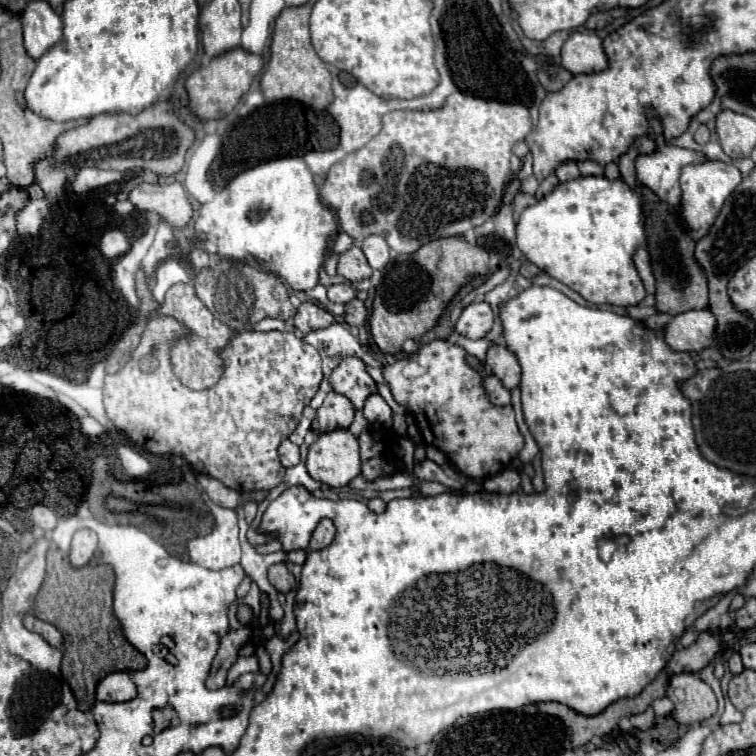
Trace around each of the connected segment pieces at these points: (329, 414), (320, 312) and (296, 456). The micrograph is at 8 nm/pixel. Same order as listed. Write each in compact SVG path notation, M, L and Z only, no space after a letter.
M330 391L324 399L324 405L318 409L318 415L312 423L312 429L322 433L322 431L332 431L338 427L350 427L350 423L354 421L354 405L350 403L348 397Z
M304 301L300 303L296 315L294 315L294 325L300 333L306 331L314 331L314 329L324 329L328 325L334 323L334 317L330 311L326 311L324 307L320 307L314 301Z
M290 439L282 441L278 453L280 453L280 461L282 461L284 467L292 467L292 465L298 465L300 463L300 449Z

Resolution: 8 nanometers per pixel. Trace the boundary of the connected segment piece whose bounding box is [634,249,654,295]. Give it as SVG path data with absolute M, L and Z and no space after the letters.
M638 249L634 253L634 265L638 269L638 275L640 275L642 283L644 283L644 289L652 295L654 293L654 275L650 271L650 259L648 259L648 255L646 255L644 249Z

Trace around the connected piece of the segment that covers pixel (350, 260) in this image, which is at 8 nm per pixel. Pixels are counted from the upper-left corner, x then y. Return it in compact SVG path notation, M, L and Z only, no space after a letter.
M350 247L346 253L340 255L338 261L338 275L346 277L352 283L360 283L364 279L370 279L374 269L368 265L368 259L364 257L360 247Z

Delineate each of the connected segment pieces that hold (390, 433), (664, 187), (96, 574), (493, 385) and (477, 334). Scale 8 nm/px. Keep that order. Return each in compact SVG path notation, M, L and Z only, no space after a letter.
M368 427L358 439L362 477L366 481L398 473L398 435L392 427Z
M652 115L648 117L658 137L658 149L652 155L640 155L636 159L638 181L650 187L652 191L656 191L660 199L666 199L670 207L678 207L680 205L680 183L678 183L680 169L690 163L702 163L706 157L690 149L666 145L666 141L662 139L660 123Z
M54 549L48 555L48 573L34 601L34 615L52 623L64 635L62 673L70 677L70 689L76 695L78 709L90 711L94 707L94 691L98 681L112 671L142 671L146 657L134 649L112 611L112 583L114 575L108 565L98 567L70 567L68 555Z
M494 375L484 377L484 389L486 389L488 399L494 405L508 405L510 403L510 391L502 385L502 381L498 377L494 377Z
M484 301L470 303L460 315L460 319L456 323L456 331L470 339L480 339L490 331L492 321L494 321L494 313L488 303L484 303Z

